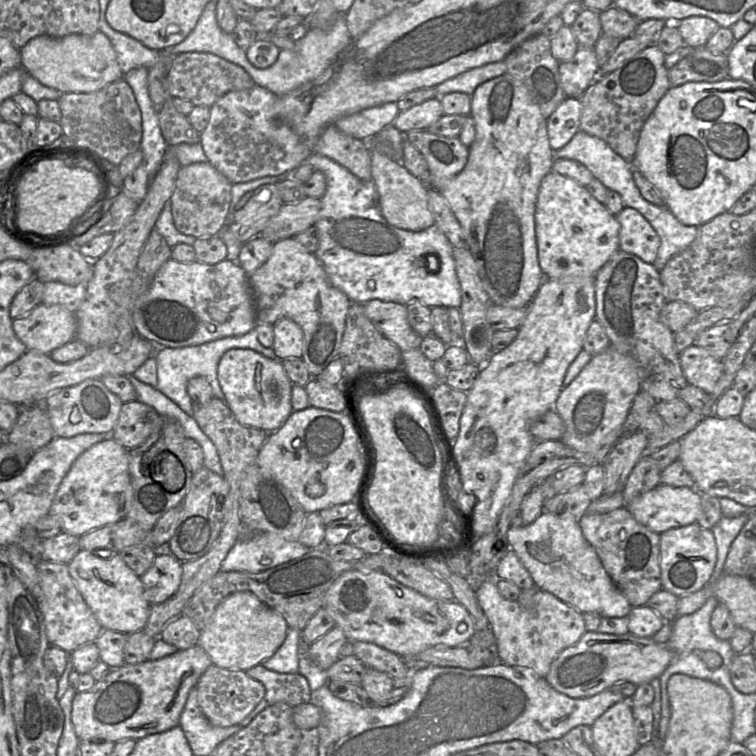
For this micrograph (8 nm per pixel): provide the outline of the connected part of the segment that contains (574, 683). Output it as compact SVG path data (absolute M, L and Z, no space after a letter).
M586 631L576 644L564 649L552 662L545 680L571 698L587 698L624 681L637 686L650 683L659 678L672 658L666 643L656 643L650 637L638 637L630 632L612 635Z

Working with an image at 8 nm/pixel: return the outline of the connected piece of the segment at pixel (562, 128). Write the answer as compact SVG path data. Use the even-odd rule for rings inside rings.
M567 97L547 118L549 145L554 152L564 147L580 130L581 113L580 99Z

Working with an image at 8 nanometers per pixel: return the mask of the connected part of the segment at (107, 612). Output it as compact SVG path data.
M80 550L68 569L84 601L105 630L129 635L145 629L151 604L146 599L141 577L126 565L120 554L105 556L101 551Z

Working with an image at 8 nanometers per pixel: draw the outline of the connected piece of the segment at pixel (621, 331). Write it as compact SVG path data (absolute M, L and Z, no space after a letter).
M617 250L612 255L612 257L603 265L603 267L594 275L594 285L595 285L595 303L596 303L595 319L603 327L609 339L610 346L612 346L615 350L617 350L621 354L633 357L638 363L642 375L640 391L646 391L656 402L671 401L676 399L678 397L680 390L683 387L685 387L686 384L688 383L683 376L679 361L679 354L677 353L674 346L673 342L674 333L660 320L660 312L663 306L666 304L666 300L664 299L661 291L660 270L656 268L653 263L645 262L634 254L630 254L622 250Z

